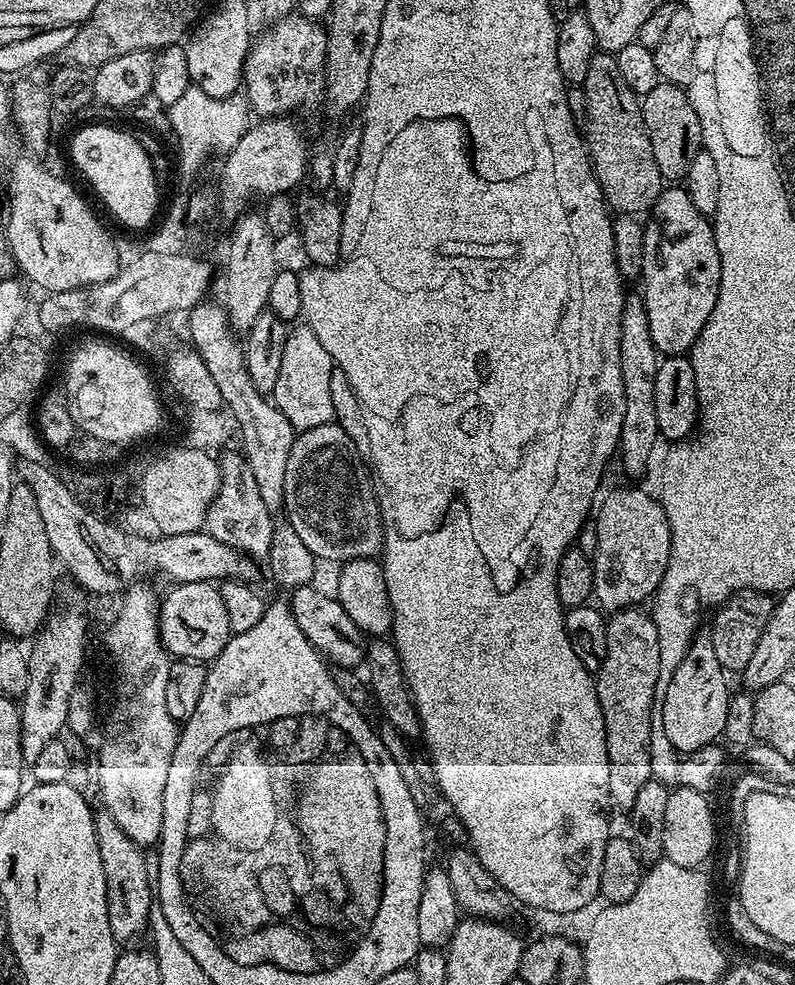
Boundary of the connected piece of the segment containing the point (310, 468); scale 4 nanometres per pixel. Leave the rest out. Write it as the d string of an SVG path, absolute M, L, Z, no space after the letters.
M336 422L299 433L290 446L283 515L290 526L294 526L298 538L302 538L306 550L310 550L310 554L314 554L320 562L367 560L383 549L386 539L382 504L376 501L375 490L368 488L363 496L356 485L352 449L352 438Z

